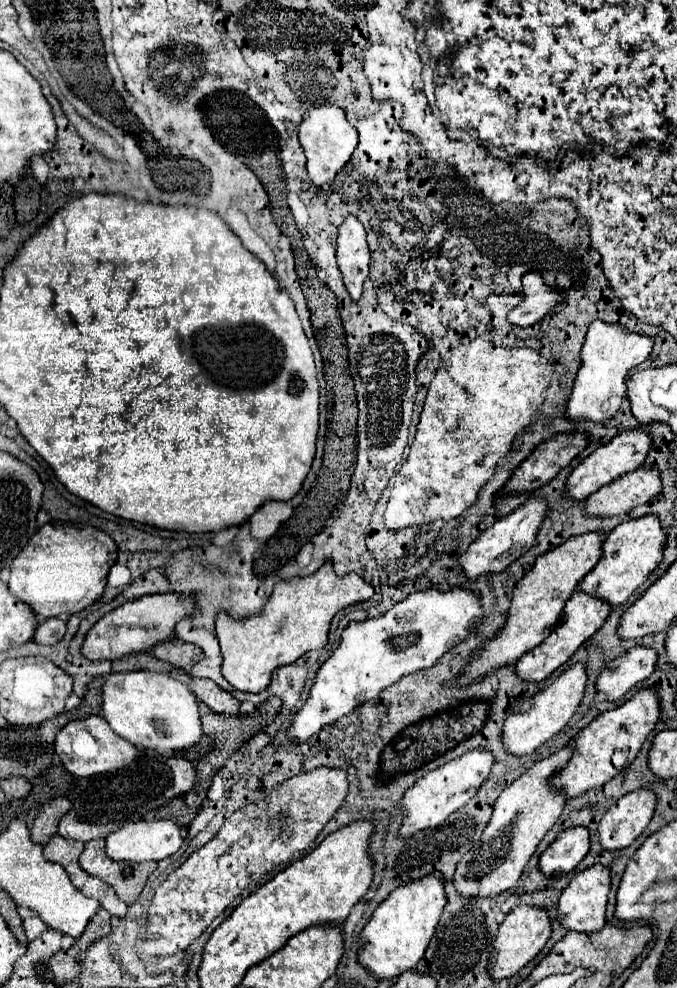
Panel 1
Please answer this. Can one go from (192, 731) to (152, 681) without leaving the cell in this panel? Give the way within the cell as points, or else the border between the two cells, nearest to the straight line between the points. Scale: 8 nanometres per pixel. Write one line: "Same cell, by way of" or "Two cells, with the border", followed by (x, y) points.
Same cell, by way of (165, 704)

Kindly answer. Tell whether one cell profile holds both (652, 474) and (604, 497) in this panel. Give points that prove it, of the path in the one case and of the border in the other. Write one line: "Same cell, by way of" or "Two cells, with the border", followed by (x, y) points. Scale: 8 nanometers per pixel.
Same cell, by way of (643, 485)

